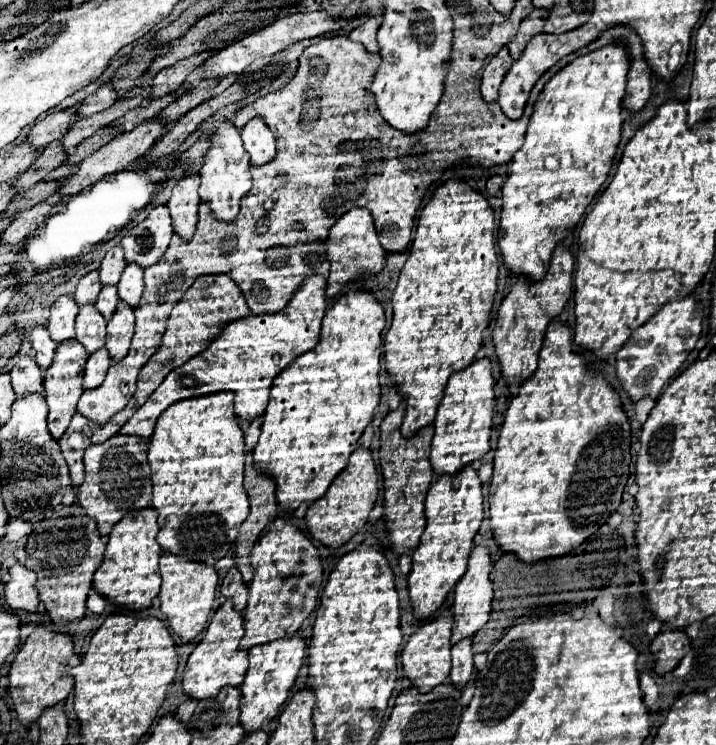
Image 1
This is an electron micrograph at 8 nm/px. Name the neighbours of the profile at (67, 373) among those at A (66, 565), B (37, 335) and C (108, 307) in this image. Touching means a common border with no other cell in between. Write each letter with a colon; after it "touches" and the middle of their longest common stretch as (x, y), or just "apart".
A: apart
B: touches (53, 359)
C: apart

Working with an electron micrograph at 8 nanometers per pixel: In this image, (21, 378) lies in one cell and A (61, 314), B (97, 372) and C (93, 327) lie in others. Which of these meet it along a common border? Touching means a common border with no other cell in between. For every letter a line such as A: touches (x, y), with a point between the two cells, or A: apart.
A: apart
B: apart
C: apart

